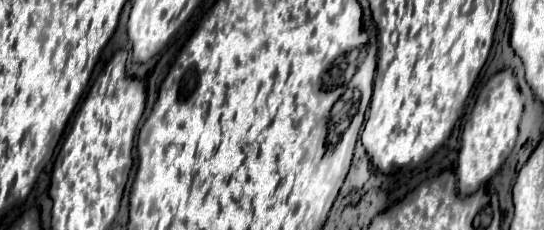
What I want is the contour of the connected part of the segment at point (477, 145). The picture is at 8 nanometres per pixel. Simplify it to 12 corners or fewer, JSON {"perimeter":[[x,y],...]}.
{"perimeter":[[512,69],[482,87],[462,131],[462,197],[514,149],[522,101]]}

